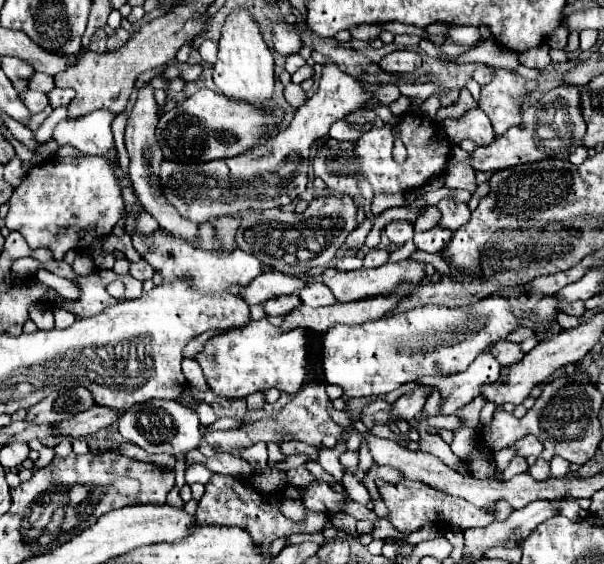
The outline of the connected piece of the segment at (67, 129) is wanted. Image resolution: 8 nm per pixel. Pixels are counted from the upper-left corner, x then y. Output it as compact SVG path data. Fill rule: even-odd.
M93 111L79 119L63 119L55 131L53 139L59 145L73 145L85 155L103 155L113 149L113 157L117 155L113 133L111 133L111 121L115 119L109 111Z

